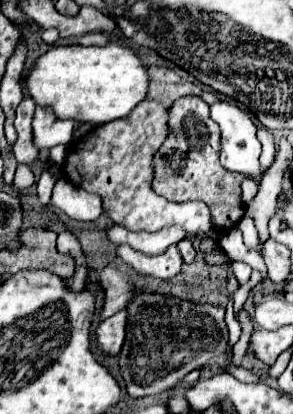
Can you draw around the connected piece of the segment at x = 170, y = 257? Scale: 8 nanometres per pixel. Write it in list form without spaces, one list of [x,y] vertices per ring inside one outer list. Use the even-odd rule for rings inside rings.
[[[172,244],[172,248],[168,248],[160,256],[146,256],[142,252],[132,250],[130,246],[118,246],[118,258],[126,262],[130,268],[134,268],[136,272],[152,276],[152,278],[160,278],[160,280],[174,278],[184,264],[176,244]]]

